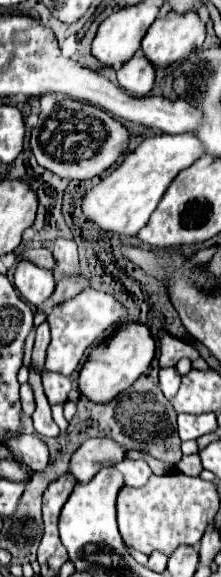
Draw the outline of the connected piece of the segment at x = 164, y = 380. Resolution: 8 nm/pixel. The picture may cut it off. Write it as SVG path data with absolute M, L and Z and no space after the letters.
M162 368L160 370L160 388L168 400L172 400L176 396L180 382L182 382L182 378L176 368Z

